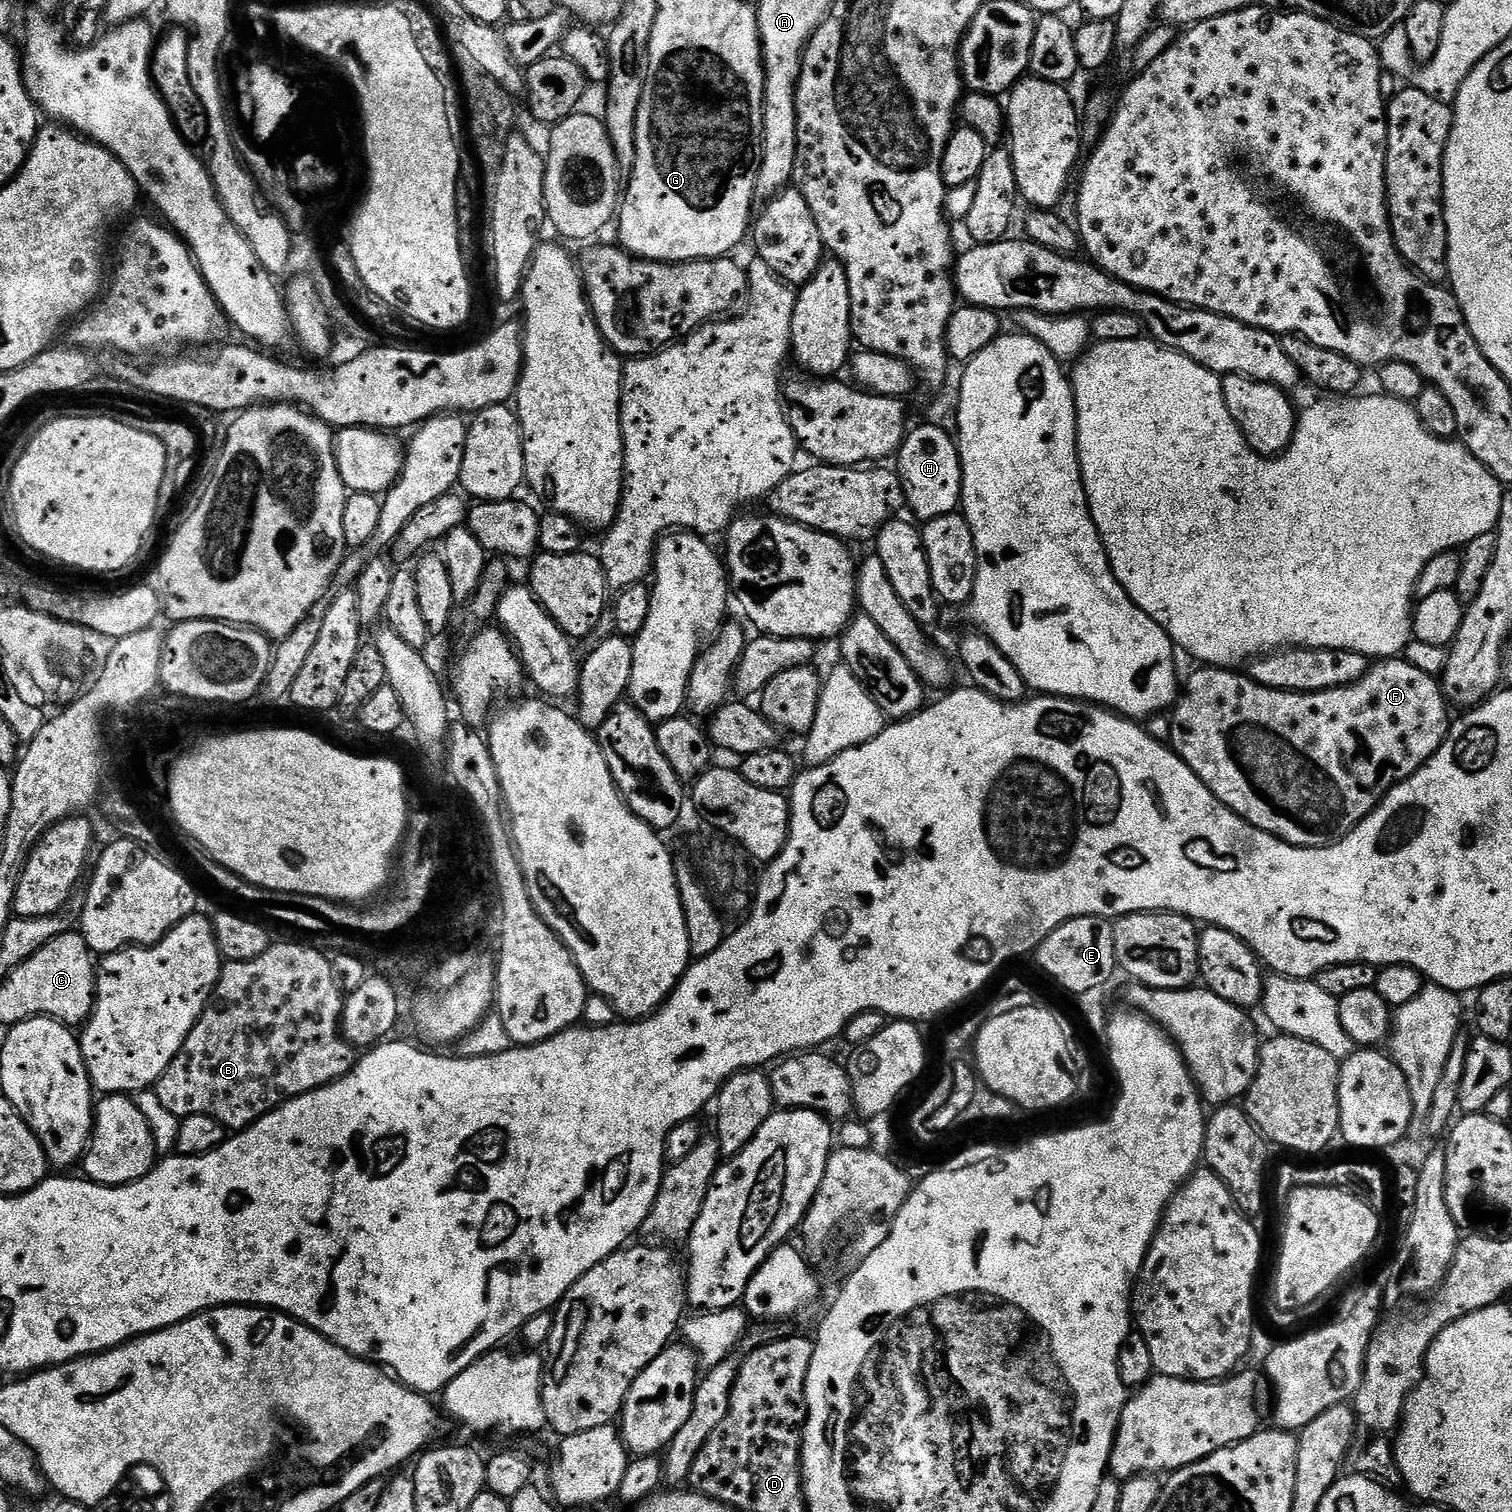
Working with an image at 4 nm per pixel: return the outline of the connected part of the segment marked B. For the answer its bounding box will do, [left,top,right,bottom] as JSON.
[154,942,358,1130]

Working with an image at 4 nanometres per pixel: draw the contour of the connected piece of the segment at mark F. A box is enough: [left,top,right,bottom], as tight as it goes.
[1170,659,1450,848]

